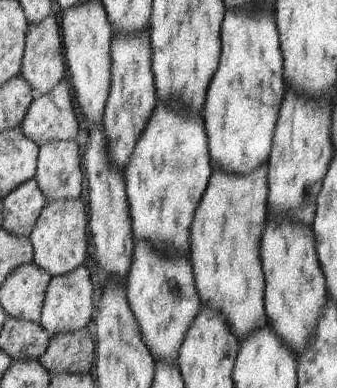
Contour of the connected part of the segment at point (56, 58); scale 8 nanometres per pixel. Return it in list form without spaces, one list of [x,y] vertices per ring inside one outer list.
[[[48,17],[41,24],[30,25],[23,62],[23,78],[40,93],[50,93],[66,77],[66,62],[62,49],[62,35],[58,31],[58,21]]]

